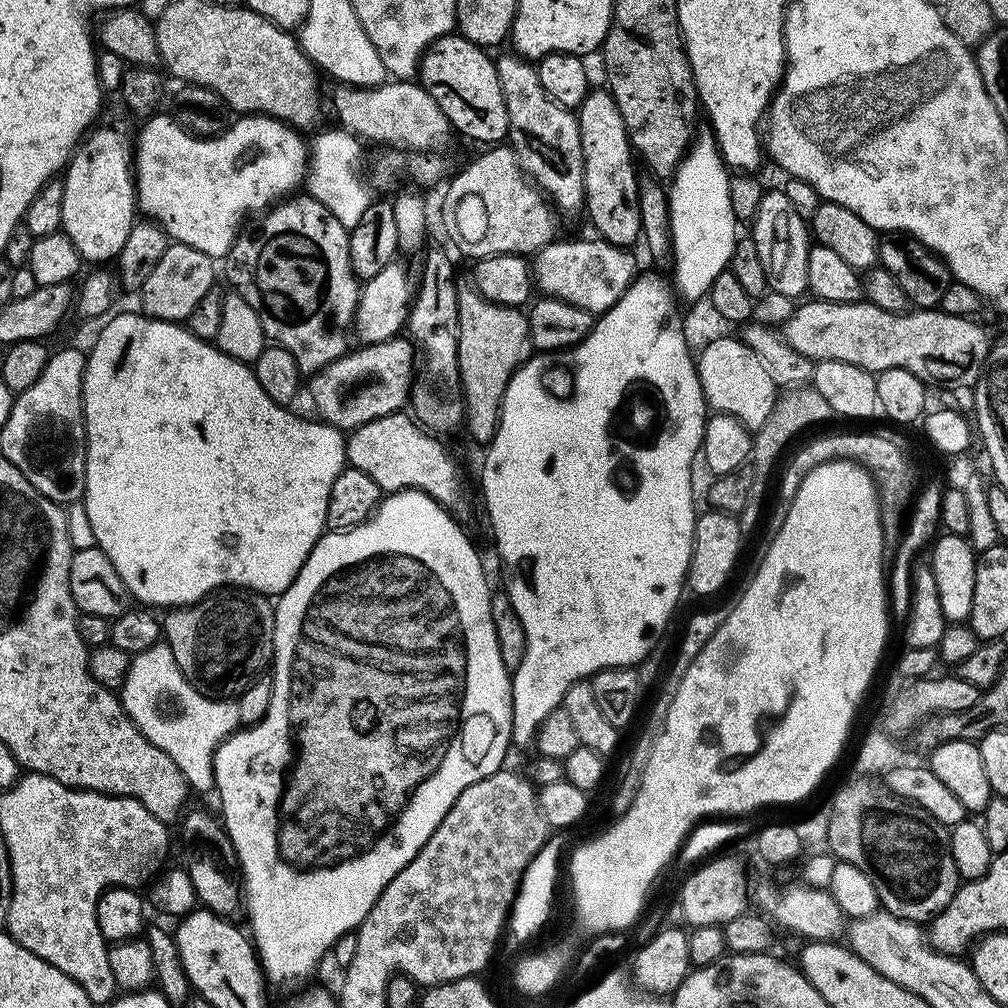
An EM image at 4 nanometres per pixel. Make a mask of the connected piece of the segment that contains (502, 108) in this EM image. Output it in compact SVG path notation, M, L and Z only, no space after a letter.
M449 34L438 38L428 47L428 51L420 60L418 80L428 91L430 98L434 98L434 102L438 102L442 114L446 114L448 123L457 133L461 132L462 135L484 144L480 146L496 146L507 137L508 115L502 86L496 73L496 61L485 49L474 46L474 42L470 42L459 34Z

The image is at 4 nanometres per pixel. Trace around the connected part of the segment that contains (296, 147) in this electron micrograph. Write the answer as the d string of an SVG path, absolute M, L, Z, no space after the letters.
M168 114L149 116L143 124L144 129L134 136L134 175L139 211L159 224L175 243L194 246L194 250L202 250L207 256L227 257L236 237L241 235L240 223L244 216L251 212L263 213L277 202L291 197L305 183L309 145L297 129L272 116L241 115L233 119L219 136L207 138L185 132Z

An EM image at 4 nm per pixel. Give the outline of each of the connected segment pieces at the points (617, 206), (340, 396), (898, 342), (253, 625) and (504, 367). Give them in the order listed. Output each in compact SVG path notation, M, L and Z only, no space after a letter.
M589 91L578 109L582 154L584 155L584 208L599 235L612 244L632 246L641 239L638 194L640 180L636 176L634 149L628 142L628 131L618 114L611 92Z
M393 338L383 340L377 344L366 344L353 347L345 352L342 358L330 362L320 372L307 381L306 396L312 399L312 404L316 407L315 415L321 421L341 430L351 430L362 426L366 422L374 422L374 418L394 414L401 411L410 398L410 389L414 379L414 345L408 338Z
M815 298L805 299L797 303L794 314L782 326L782 335L798 354L806 354L814 362L829 360L830 362L850 362L850 366L858 366L873 374L882 370L910 370L925 385L932 384L968 384L975 385L988 359L990 339L988 332L975 319L966 316L946 314L939 310L909 310L891 312L867 302L839 304Z
M233 587L231 590L217 590L196 604L187 604L185 608L165 611L162 636L174 654L174 662L178 662L178 670L182 670L194 690L215 700L232 700L239 698L257 678L265 675L271 665L275 617L273 601L265 593Z
M461 283L458 287L458 331L456 334L456 357L464 391L464 424L466 432L481 446L492 443L500 428L500 408L504 405L504 395L510 378L534 354L528 317L520 308L507 308L490 302L471 283Z

